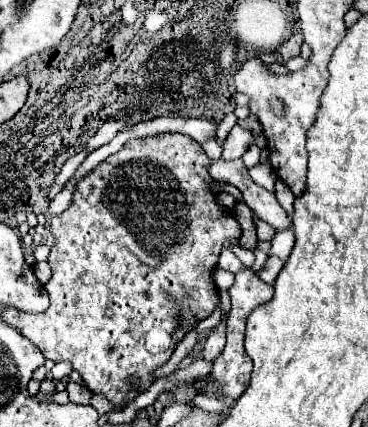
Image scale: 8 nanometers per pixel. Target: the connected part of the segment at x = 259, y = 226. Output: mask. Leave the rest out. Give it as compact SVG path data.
M254 216L254 223L256 226L256 233L259 241L271 241L274 234L275 229L271 227L266 222L260 220L258 217Z

